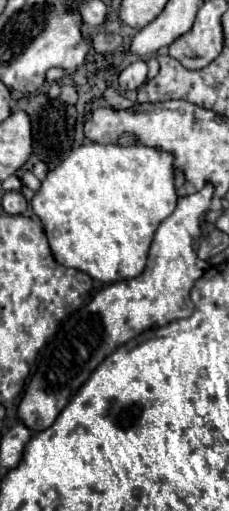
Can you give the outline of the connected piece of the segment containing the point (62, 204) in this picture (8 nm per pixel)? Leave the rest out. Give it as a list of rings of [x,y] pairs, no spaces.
[[[82,144],[80,148],[72,150],[72,154],[68,154],[60,166],[46,174],[40,190],[32,198],[32,210],[44,224],[44,234],[56,262],[82,270],[100,282],[118,282],[142,274],[152,236],[160,222],[174,212],[176,198],[172,156],[168,152],[136,144]]]

